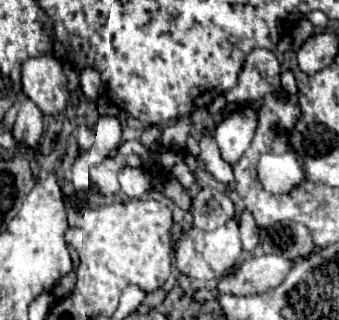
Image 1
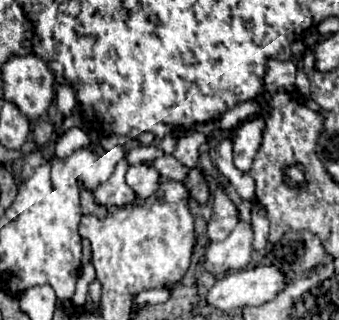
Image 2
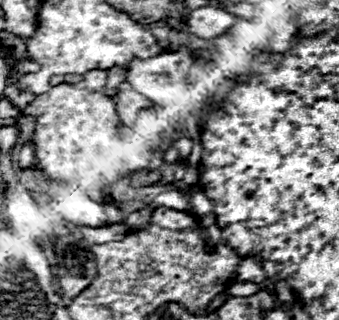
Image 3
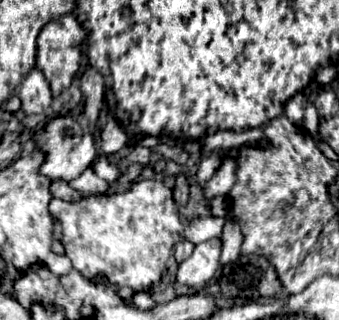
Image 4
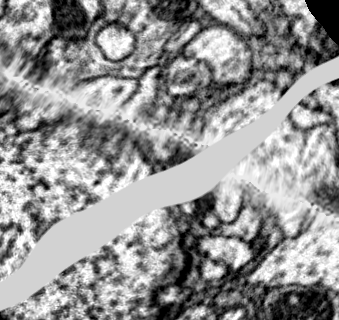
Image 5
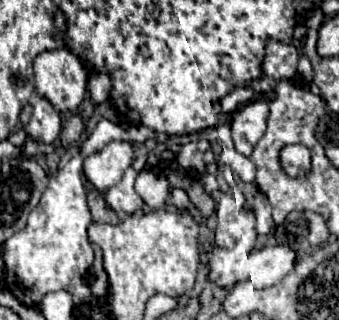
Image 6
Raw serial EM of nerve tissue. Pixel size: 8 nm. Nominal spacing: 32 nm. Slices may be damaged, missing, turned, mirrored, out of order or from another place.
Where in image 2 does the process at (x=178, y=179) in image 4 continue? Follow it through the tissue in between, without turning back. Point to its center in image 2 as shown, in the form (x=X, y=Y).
(x=196, y=187)

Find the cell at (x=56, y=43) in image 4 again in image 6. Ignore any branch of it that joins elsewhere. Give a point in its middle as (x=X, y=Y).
(x=60, y=77)

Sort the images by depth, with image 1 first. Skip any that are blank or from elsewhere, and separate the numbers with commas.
1, 5, 6, 2, 3, 4

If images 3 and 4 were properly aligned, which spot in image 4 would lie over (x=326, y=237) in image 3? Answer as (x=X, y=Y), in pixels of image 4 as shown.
(x=276, y=20)

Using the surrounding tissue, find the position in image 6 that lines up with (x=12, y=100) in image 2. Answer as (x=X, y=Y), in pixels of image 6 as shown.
(x=43, y=96)

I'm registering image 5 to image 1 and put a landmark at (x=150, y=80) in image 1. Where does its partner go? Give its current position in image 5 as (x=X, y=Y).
(x=139, y=231)

